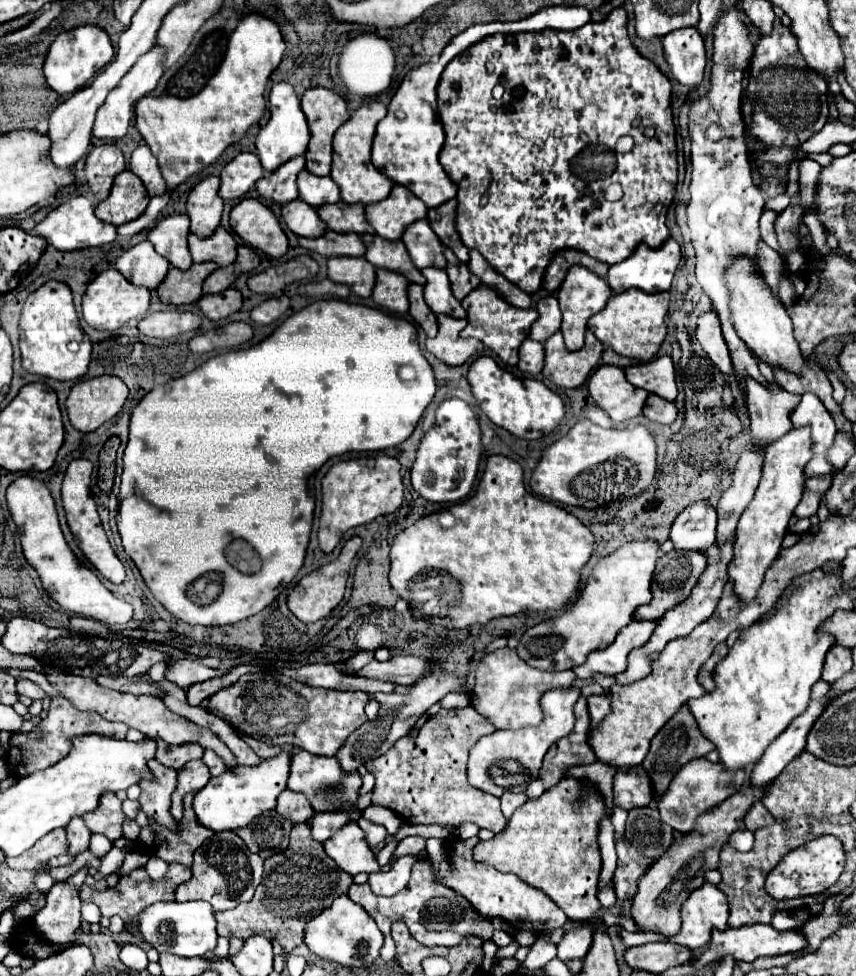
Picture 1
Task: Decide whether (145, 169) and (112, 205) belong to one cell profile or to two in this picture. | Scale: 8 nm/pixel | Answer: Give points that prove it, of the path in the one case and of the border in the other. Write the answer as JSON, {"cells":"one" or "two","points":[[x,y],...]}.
{"cells":"two","points":[[127,168],[131,169],[131,172],[134,172],[139,178],[141,178],[150,197]]}

